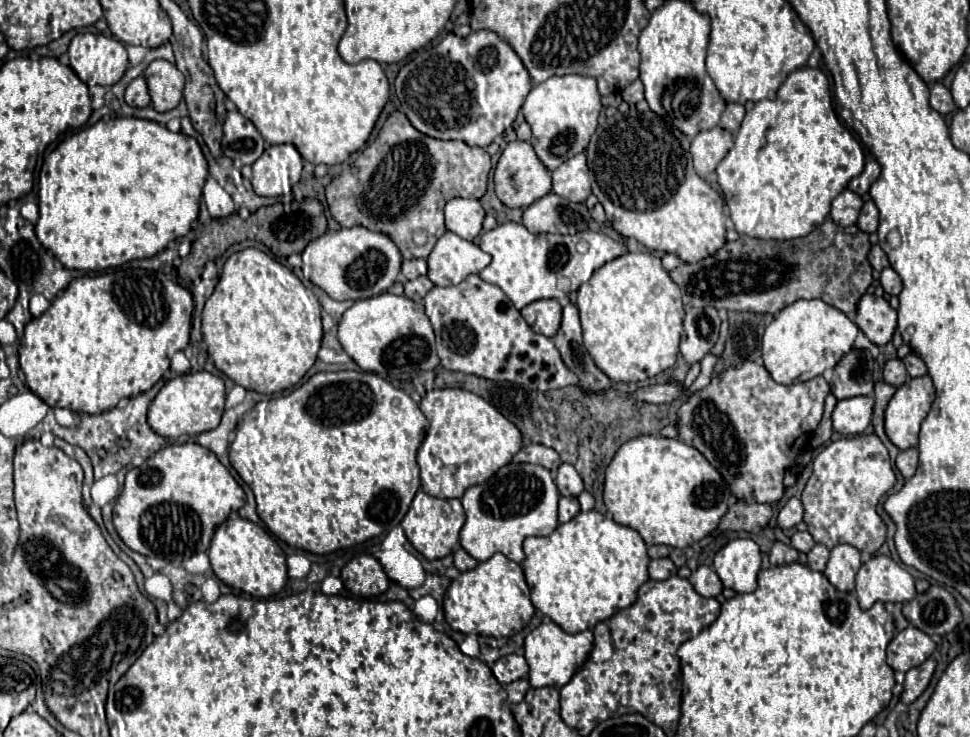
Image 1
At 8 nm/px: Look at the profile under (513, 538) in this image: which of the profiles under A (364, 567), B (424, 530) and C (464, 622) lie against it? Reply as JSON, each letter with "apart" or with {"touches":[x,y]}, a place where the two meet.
{"A":"apart","B":{"touches":[464,520]},"C":{"touches":[504,555]}}

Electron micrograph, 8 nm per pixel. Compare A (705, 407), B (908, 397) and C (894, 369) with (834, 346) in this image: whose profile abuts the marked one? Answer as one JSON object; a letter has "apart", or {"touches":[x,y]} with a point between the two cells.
{"A":{"touches":[783,383]},"B":"apart","C":"apart"}

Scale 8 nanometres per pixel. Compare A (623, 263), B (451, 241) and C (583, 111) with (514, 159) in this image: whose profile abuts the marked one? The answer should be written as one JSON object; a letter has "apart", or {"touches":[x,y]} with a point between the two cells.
{"A":"apart","B":"apart","C":{"touches":[539,157]}}

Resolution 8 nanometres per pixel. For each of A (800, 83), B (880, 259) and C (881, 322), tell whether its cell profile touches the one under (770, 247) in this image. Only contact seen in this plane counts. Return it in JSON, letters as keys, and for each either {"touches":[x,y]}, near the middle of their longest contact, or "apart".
{"A":{"touches":[783,239]},"B":{"touches":[868,258]},"C":{"touches":[856,304]}}

